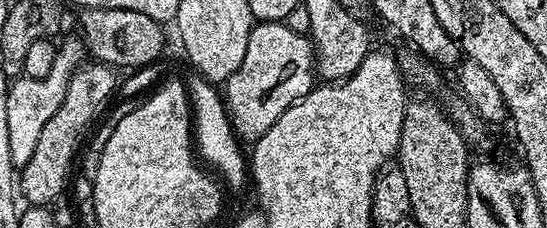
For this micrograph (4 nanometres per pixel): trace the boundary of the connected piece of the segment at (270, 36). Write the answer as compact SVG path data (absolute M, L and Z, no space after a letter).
M286 21L259 22L252 25L249 32L249 48L245 48L245 60L241 60L241 68L233 72L225 83L225 101L227 114L231 117L231 127L235 129L236 138L247 144L254 144L287 109L295 102L310 94L317 82L317 59L313 43L306 33L298 34Z

